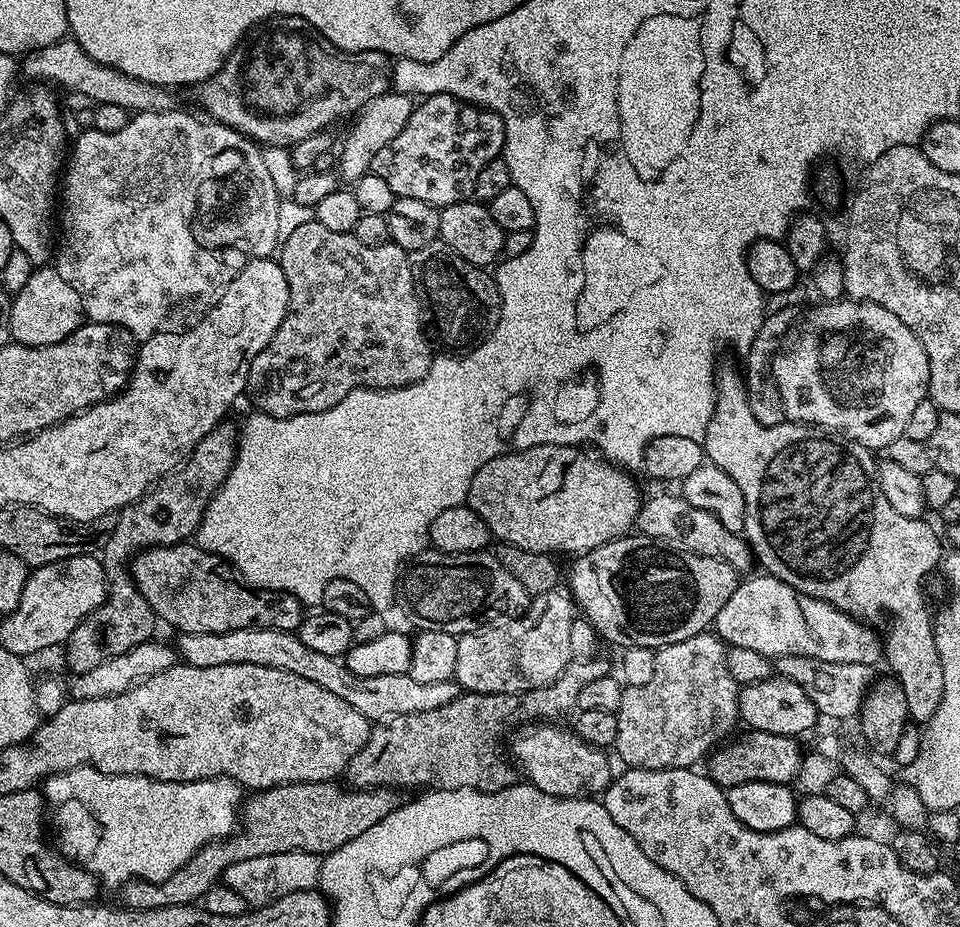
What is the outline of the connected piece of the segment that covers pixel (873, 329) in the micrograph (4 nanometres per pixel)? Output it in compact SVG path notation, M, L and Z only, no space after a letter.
M851 298L830 300L820 306L822 307L814 309L805 318L804 329L801 330L800 337L796 340L796 348L786 349L787 347L785 347L770 365L770 379L778 386L778 394L782 398L782 410L785 417L789 421L798 424L810 424L817 429L839 434L873 450L887 449L888 444L894 442L894 438L904 434L906 421L910 419L910 413L918 407L918 402L922 402L928 396L930 362L926 358L926 350L920 345L916 335L904 323L894 314L890 314L890 310L886 310L882 306L869 304L867 300L854 300Z

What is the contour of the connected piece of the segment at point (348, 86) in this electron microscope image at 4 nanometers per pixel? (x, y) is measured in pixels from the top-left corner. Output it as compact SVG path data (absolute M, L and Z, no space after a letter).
M274 16L251 29L226 58L224 65L209 80L204 80L198 85L195 89L196 100L204 107L203 115L211 118L215 123L225 124L227 128L240 132L243 136L248 137L250 140L255 140L261 146L288 148L291 145L302 142L302 138L310 138L319 132L329 131L333 127L331 124L336 124L339 120L346 119L345 121L347 121L349 118L355 117L360 109L366 106L366 102L370 102L370 98L378 98L384 92L389 91L392 83L392 66L393 61L385 52L344 52L338 46L334 46L314 26L310 26L310 22L306 22L297 16Z

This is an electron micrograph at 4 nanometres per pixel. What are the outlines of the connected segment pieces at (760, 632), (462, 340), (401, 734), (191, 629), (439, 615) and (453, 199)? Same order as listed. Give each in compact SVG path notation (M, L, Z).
M759 575L744 578L749 580L741 579L726 606L718 610L714 632L725 645L733 648L746 646L746 650L758 650L758 654L766 654L769 658L805 656L822 662L873 666L881 663L881 637L864 621L839 612L833 604L802 596L778 578Z
M443 242L422 246L422 250L411 253L410 263L412 277L416 283L416 295L420 297L420 303L427 312L427 315L423 317L423 322L429 341L437 349L451 350L456 354L477 348L492 333L500 317L500 295L495 279L485 269L466 262L466 258L462 258L453 248L446 246Z
M597 654L585 660L572 659L554 682L541 688L526 690L518 694L482 694L464 692L454 702L438 706L438 710L422 710L418 714L398 714L388 720L372 724L372 733L366 738L366 746L354 754L348 764L346 780L353 788L416 788L415 790L478 790L497 792L521 783L522 776L515 763L506 759L506 752L500 749L506 737L513 730L533 722L560 722L563 716L571 717L578 709L578 694L589 682L609 675L610 664L603 655Z
M195 543L171 544L146 548L137 552L130 561L132 580L146 602L161 621L164 620L180 634L226 634L230 630L250 630L251 628L269 628L283 632L296 632L306 615L305 605L294 594L272 592L269 588L256 588L234 565L196 547Z
M425 550L418 553L408 561L401 571L398 581L398 600L408 611L408 616L417 625L419 631L442 630L454 637L461 636L464 632L473 632L489 619L491 612L501 612L504 618L523 616L528 608L530 597L522 582L498 562L498 558L491 551L483 552L437 552Z
M450 94L423 97L398 138L374 154L372 170L402 198L419 198L442 209L474 197L474 182L486 162L503 153L506 126L489 108L477 108Z

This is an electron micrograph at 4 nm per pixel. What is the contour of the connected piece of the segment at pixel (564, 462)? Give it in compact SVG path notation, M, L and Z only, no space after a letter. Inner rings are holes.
M530 446L526 450L502 454L490 462L486 462L486 466L482 466L478 470L478 474L474 474L474 478L470 482L470 490L468 491L467 507L472 508L474 514L478 514L478 518L482 518L482 522L486 522L486 526L497 541L513 544L522 550L534 550L535 552L546 552L549 554L557 554L556 552L579 554L594 550L606 542L618 539L619 536L631 533L636 523L636 516L640 513L640 505L642 503L639 486L628 477L631 475L625 469L604 458L595 460L594 457L587 456L584 452L587 451L581 450L576 446Z

